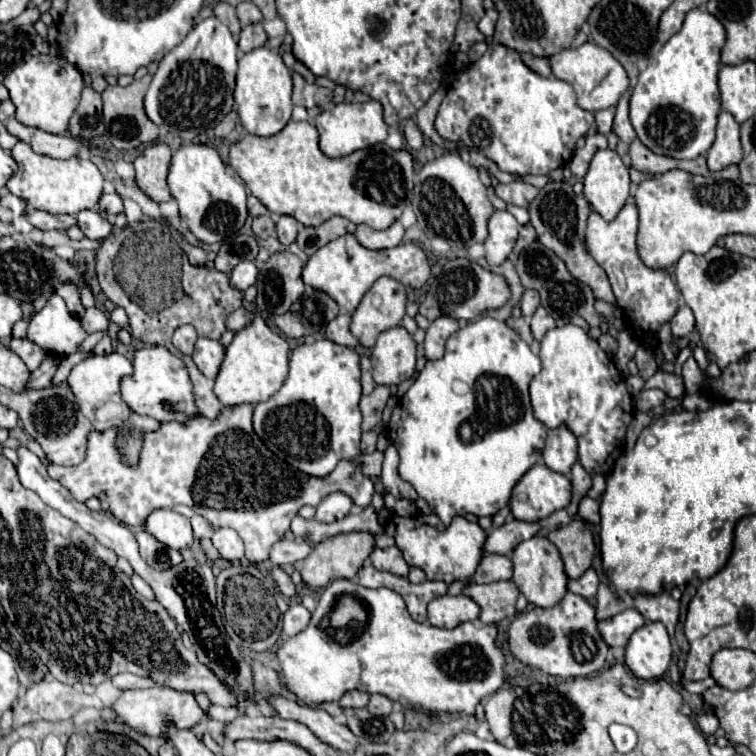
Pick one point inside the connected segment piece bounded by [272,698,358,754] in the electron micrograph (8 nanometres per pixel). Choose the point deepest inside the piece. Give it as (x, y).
(339, 736)

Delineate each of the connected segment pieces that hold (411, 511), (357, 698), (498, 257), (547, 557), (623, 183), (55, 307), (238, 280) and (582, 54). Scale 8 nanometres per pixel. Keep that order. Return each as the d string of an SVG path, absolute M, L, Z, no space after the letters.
M386 494L384 496L384 504L390 512L396 512L400 516L416 516L418 514L418 508L412 500L404 500L404 498L394 498L392 494Z
M360 690L346 692L340 698L340 706L342 708L366 708L368 702L370 702L370 694L368 692L360 692Z
M496 210L488 220L488 238L484 242L486 260L490 266L502 264L514 248L520 224L506 210Z
M534 536L530 540L520 542L512 552L510 552L510 560L514 564L514 576L512 582L518 586L518 590L526 596L526 600L534 606L540 608L548 608L556 602L562 600L564 592L566 592L566 574L564 574L564 564L560 558L558 548L542 536Z
M606 148L598 150L584 176L584 196L592 210L604 220L614 220L630 196L628 166L620 156Z
M52 294L46 306L30 320L28 340L44 348L48 354L74 354L84 338L86 332L80 320L68 312L66 302L58 294Z
M244 260L244 262L240 262L240 264L232 270L232 274L230 274L230 284L232 284L234 288L238 288L240 292L244 292L248 286L252 286L252 284L256 282L256 276L258 276L258 268L256 268L252 262Z
M586 42L578 48L562 50L560 54L554 54L550 58L550 68L556 78L572 84L572 88L576 90L576 96L578 96L578 106L584 110L590 110L590 112L616 106L622 92L630 86L622 64L608 50L604 50L592 42Z

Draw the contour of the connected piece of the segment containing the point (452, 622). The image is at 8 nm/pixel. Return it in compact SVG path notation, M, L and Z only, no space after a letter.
M438 596L428 604L428 622L438 628L456 628L462 622L474 622L480 614L480 606L464 596Z

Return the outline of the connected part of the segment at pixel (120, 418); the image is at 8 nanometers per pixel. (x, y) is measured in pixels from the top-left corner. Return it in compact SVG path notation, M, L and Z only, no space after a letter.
M112 352L112 354L104 354L104 356L90 354L88 358L84 358L80 364L76 364L72 368L72 372L68 376L68 386L74 392L76 402L80 404L80 410L92 422L94 430L102 432L112 426L120 426L124 430L124 434L120 434L122 450L124 450L128 462L136 464L136 456L142 446L142 432L128 424L130 408L120 398L120 376L126 376L128 372L132 372L132 362L126 356L122 356L120 352Z

